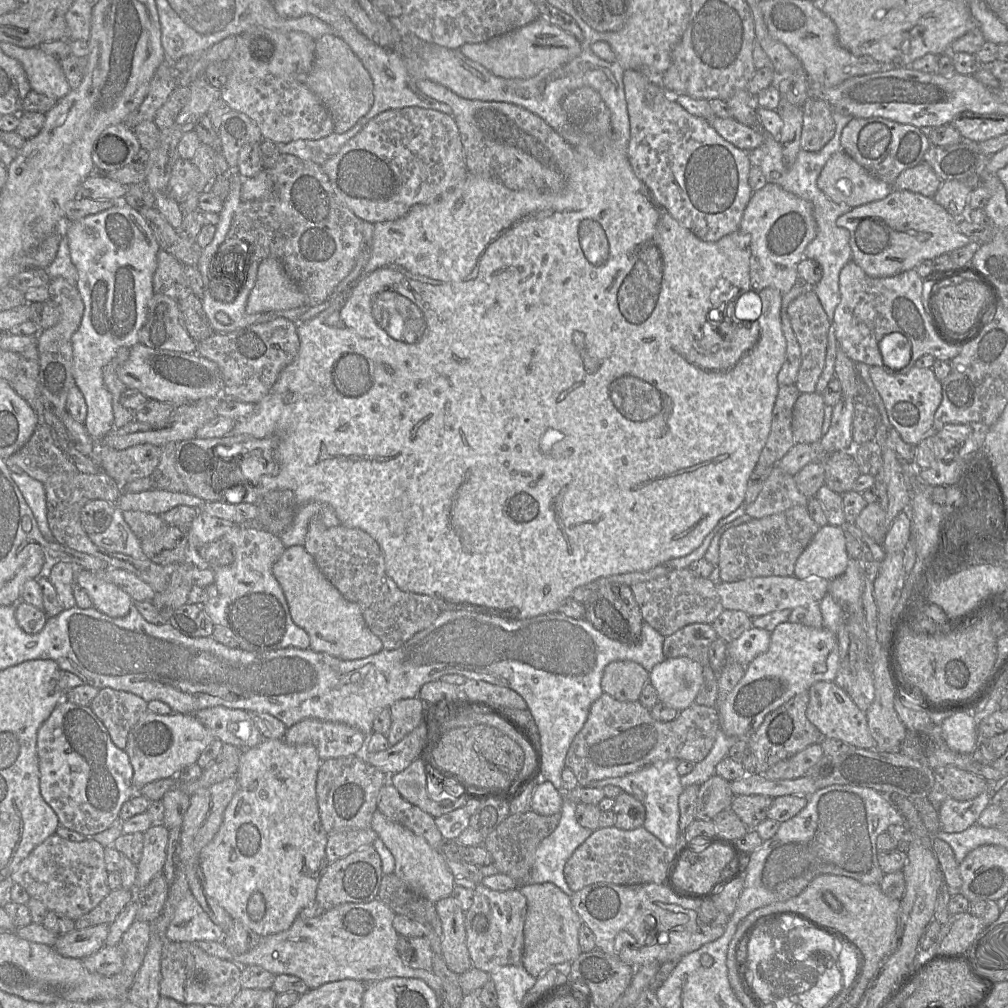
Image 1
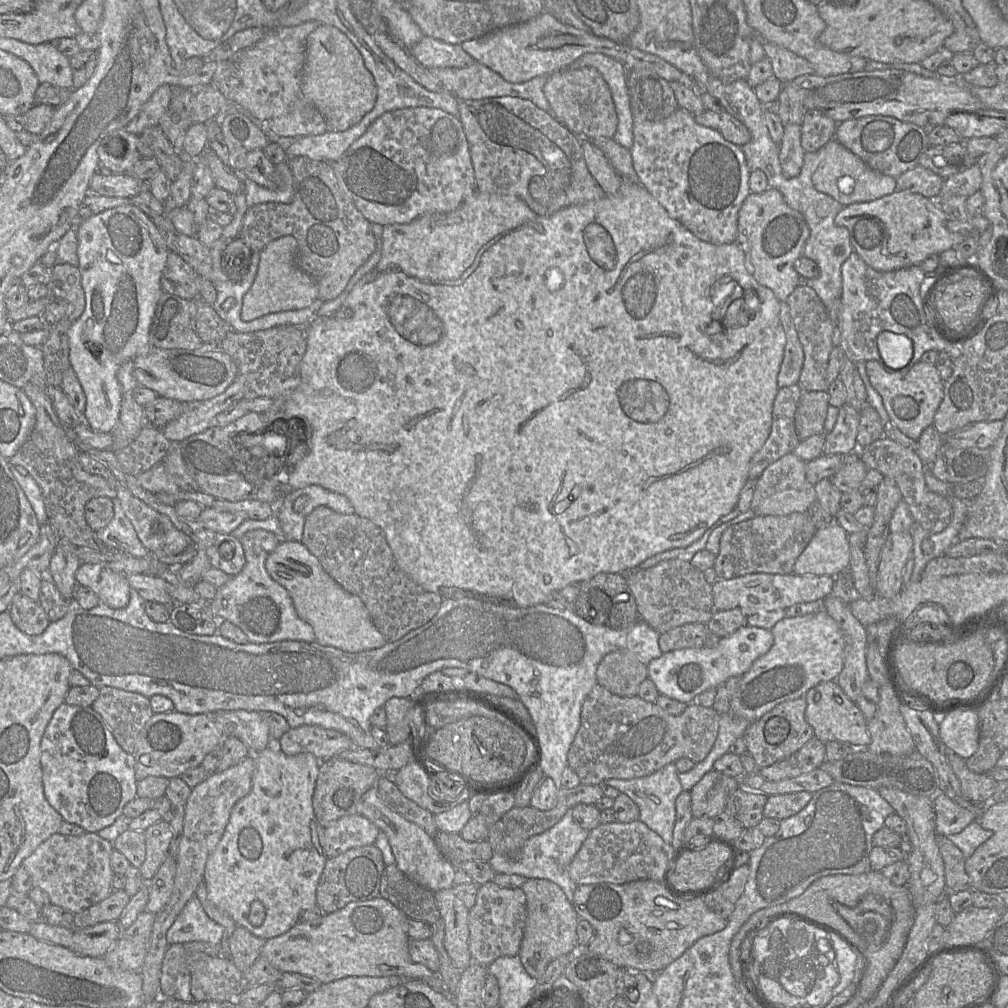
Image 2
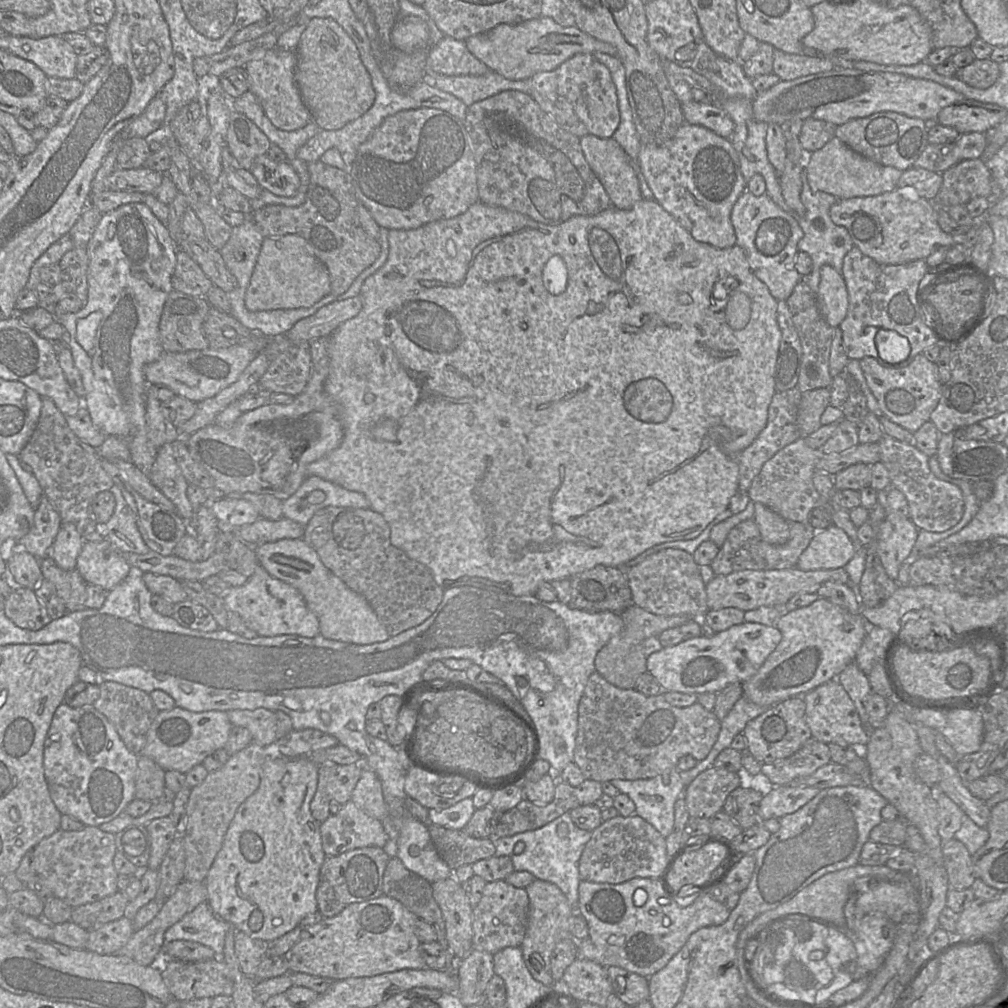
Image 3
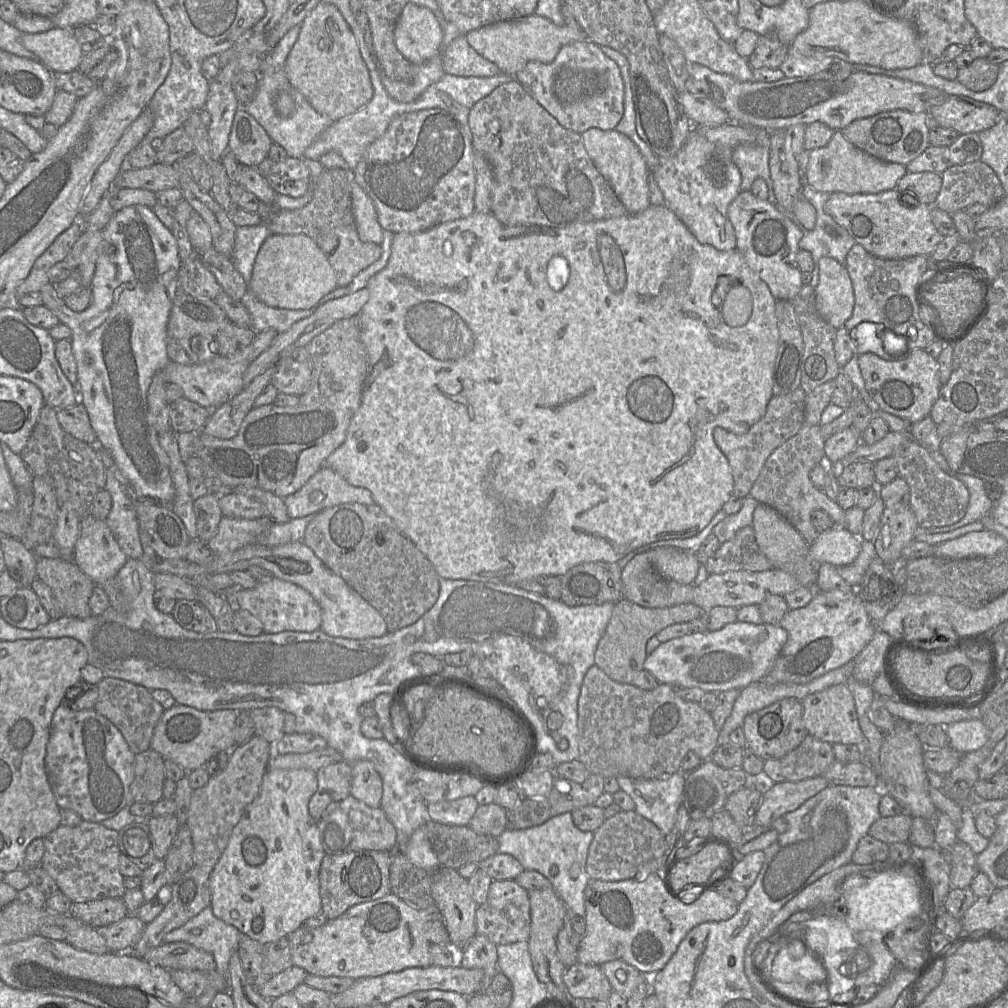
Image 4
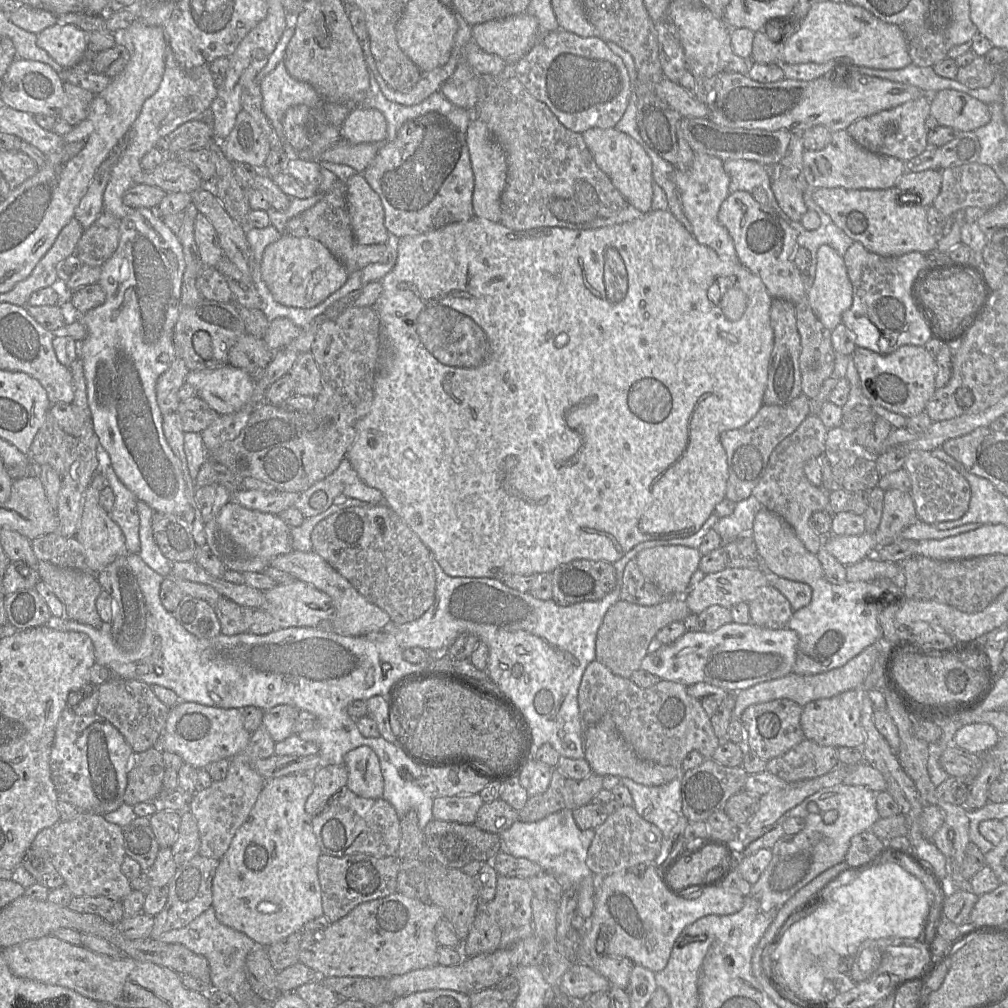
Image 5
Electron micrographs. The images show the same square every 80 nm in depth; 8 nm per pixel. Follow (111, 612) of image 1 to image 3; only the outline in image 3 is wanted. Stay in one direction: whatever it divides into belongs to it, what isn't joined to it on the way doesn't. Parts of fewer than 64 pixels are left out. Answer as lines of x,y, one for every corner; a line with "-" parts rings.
105,537
84,541
76,566
87,584
100,586
107,592
125,580
130,568
122,552

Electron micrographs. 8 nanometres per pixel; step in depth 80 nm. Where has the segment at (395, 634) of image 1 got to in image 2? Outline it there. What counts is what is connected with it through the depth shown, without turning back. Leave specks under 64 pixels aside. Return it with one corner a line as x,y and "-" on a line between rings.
318,506
306,517
301,542
342,588
363,601
373,624
387,642
397,641
428,623
444,600
439,594
424,590
401,571
383,530
355,513
342,514

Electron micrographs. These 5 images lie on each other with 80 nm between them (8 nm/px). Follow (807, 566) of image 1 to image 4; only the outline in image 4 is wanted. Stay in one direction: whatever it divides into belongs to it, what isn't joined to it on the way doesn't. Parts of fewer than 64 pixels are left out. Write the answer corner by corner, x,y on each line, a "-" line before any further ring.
834,526
820,532
809,545
808,556
815,564
830,563
834,566
849,565
854,562
861,550
862,540
845,527

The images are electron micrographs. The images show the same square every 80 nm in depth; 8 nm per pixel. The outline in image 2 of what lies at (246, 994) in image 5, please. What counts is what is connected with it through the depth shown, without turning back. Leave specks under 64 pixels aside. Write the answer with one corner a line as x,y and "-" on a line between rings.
193,897
167,931
168,945
191,941
220,945
224,928
205,912
197,897

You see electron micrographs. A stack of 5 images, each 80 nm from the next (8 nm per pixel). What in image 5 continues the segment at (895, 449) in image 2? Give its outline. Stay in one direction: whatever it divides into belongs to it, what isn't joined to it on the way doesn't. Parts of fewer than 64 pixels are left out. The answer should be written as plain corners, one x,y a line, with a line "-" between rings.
912,450
904,467
909,474
917,518
927,524
937,524
961,518
969,507
971,490
968,481
947,463
934,457
930,451

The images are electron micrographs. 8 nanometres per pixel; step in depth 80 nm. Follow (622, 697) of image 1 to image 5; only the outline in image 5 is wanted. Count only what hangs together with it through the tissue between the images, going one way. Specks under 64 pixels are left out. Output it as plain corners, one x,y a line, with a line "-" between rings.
669,596
667,600
653,606
619,600
609,608
597,632
596,660
613,674
630,679
641,668
641,662
648,654
647,648
657,632
672,622
683,621
689,614
691,611
683,596

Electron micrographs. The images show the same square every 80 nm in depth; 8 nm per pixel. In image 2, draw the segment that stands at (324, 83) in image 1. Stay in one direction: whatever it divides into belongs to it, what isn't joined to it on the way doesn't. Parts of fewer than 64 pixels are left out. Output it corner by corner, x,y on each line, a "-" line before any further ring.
319,24
305,41
305,55
301,89
323,115
327,131
345,131
372,110
377,98
374,78
358,49
343,32
331,25

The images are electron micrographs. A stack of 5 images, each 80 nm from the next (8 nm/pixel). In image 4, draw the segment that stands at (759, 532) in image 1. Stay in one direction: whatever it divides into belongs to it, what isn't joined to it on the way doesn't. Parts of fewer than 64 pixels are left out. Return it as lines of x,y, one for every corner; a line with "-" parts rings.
752,525
739,529
732,539
720,544
704,565
709,574
765,571
774,567
759,549

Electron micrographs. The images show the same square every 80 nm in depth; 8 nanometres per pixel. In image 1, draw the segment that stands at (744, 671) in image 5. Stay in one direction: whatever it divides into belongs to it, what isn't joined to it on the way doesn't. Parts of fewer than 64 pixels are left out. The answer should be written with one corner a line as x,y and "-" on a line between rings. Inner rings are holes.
751,627
727,643
727,662
734,661
747,667
756,656
767,651
770,640
771,632
-
687,657
666,658
649,673
658,700
679,712
695,702
703,681
702,666

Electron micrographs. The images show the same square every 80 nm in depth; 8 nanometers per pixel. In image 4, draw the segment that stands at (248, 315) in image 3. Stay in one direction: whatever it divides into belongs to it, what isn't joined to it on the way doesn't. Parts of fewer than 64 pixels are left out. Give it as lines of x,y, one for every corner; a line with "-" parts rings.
349,285
338,287
324,296
319,302
309,309
285,309
267,306
261,302
250,290
242,298
242,304
250,314
250,327
257,333
273,329
278,334
287,331
294,323
311,316
326,302
350,294

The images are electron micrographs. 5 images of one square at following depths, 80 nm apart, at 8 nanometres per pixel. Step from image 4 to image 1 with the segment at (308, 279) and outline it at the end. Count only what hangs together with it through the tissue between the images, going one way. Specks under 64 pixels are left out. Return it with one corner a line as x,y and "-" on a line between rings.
276,258
261,261
256,283
246,304
248,314
264,313
274,310
288,310
303,306
306,296
287,276

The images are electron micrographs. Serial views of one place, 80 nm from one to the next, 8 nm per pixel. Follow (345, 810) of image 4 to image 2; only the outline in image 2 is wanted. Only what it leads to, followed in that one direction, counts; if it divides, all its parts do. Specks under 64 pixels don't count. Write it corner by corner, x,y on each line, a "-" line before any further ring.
361,814
344,816
325,828
324,850
328,858
336,857
346,851
375,844
380,829

